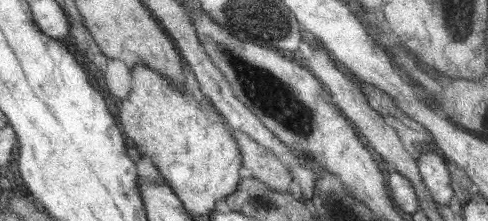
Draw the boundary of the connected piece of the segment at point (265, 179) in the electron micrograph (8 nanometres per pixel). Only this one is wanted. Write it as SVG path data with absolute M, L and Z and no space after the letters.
M234 130L234 136L244 154L244 168L252 170L252 178L258 178L262 184L272 186L284 194L290 192L290 184L296 180L286 162L270 148L258 144L250 134Z

